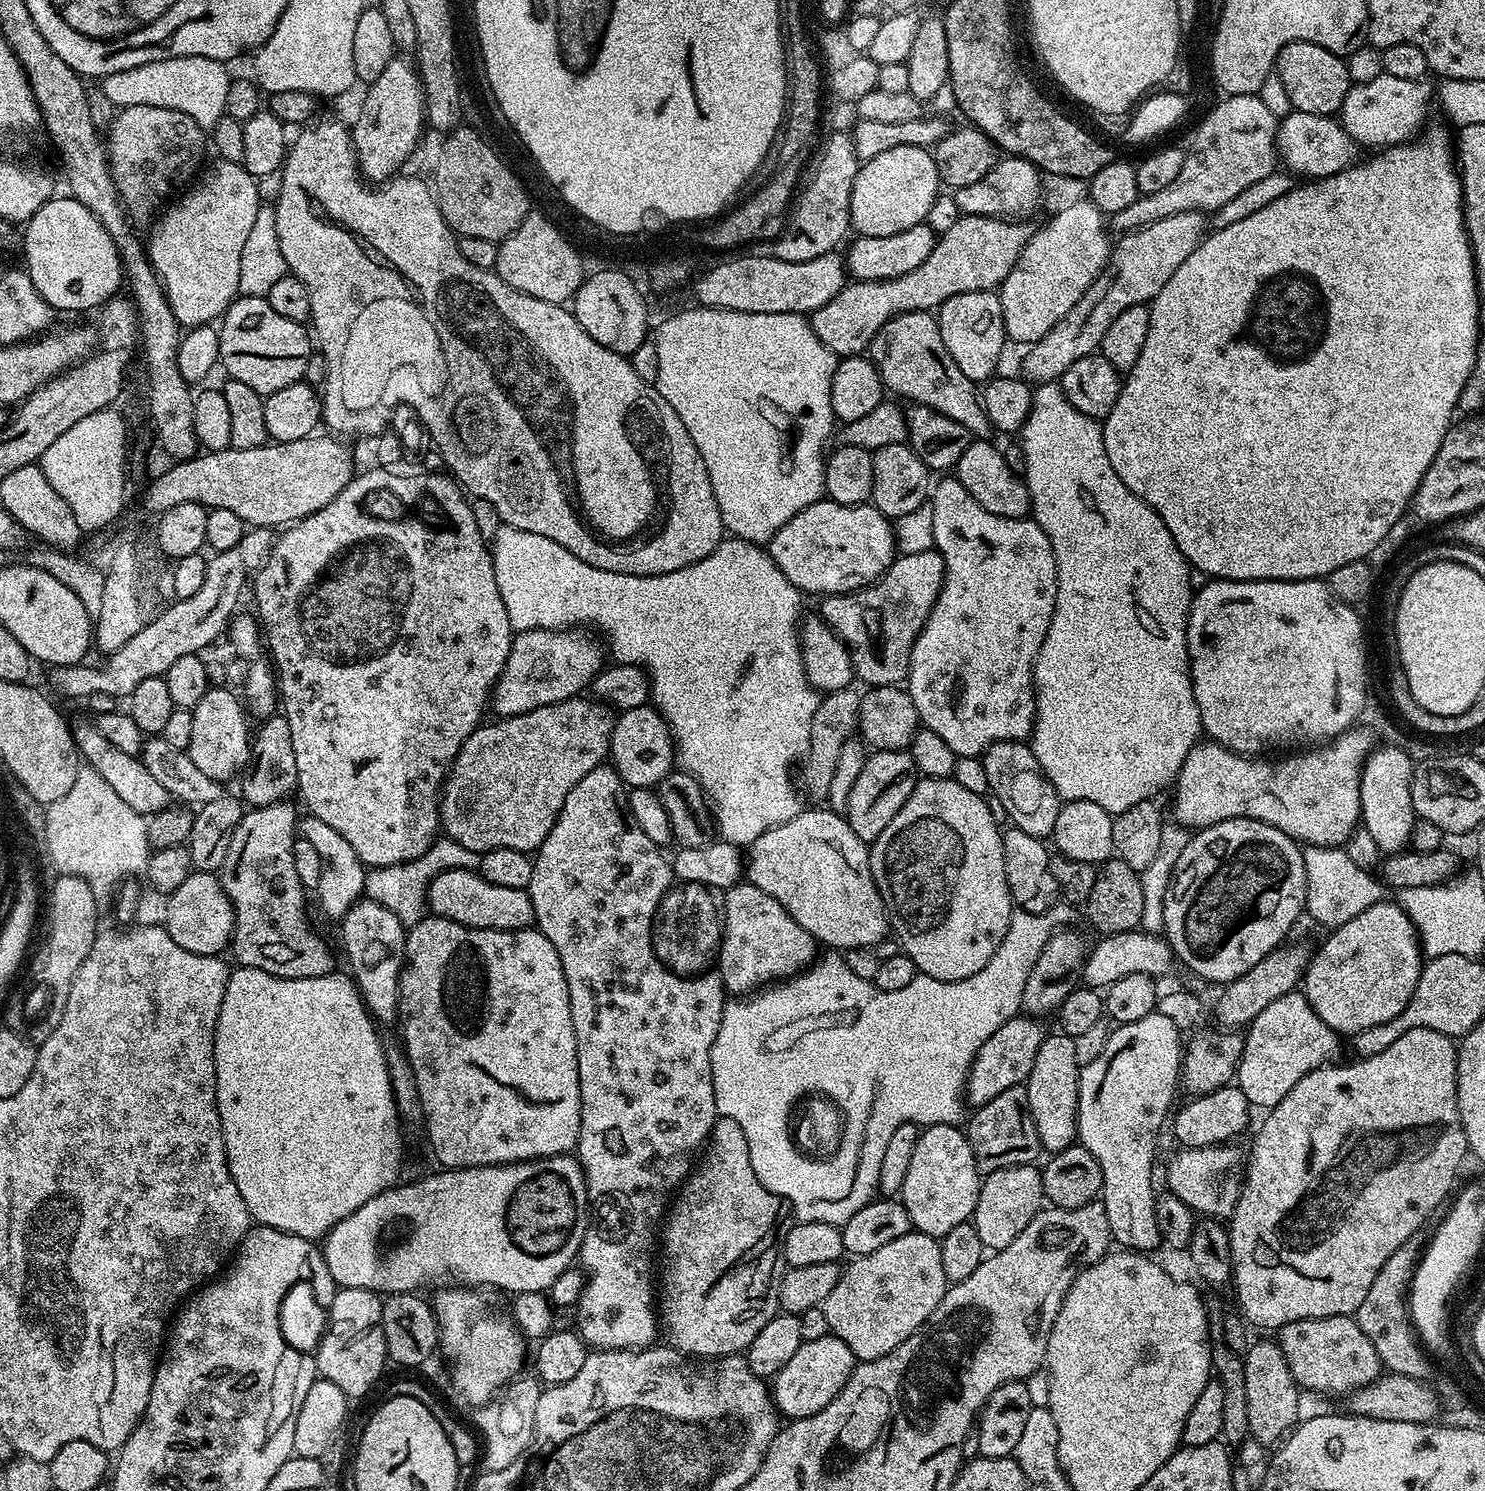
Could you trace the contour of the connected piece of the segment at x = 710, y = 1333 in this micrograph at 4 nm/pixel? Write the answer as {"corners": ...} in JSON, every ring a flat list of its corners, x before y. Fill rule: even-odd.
{"corners":[[720,1116,708,1136,703,1156,679,1189,662,1228,662,1248,665,1248,664,1281,661,1284,659,1281,658,1284,658,1320,663,1335,664,1332,666,1334,665,1341,676,1351,696,1358,715,1358,739,1355,747,1351,758,1331,779,1313,778,1290,784,1254,783,1251,769,1249,771,1246,782,1246,782,1240,772,1238,781,1238,778,1234,780,1211,786,1207,786,1202,778,1194,766,1190,762,1182,758,1182,758,1174,754,1174,754,1166,750,1166,750,1146,746,1146,746,1134,742,1134,742,1126,738,1126,738,1122],[761,1247,768,1251,763,1254,766,1268,760,1268,766,1270,766,1274,754,1274,758,1282,754,1282,752,1286,718,1284,724,1270,741,1263,749,1252,760,1250]]}

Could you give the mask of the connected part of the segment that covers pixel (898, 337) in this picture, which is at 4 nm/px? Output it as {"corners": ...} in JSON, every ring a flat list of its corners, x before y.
{"corners":[[904,312,901,316,887,320,872,340,870,359,889,393,897,392,912,404,921,404,946,418,954,418,954,422,966,426,973,438,988,438,993,435,992,423,986,418,984,405,978,399,977,385,970,378,966,378,966,374,958,370,958,362,950,358,950,350,946,350,946,342,942,342,939,319,932,312]]}

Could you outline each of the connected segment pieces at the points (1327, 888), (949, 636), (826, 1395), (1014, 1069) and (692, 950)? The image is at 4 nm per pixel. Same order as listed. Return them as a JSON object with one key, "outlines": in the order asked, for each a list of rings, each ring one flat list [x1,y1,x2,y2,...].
{"outlines":[[[1308,846,1303,849,1306,866,1306,898,1304,899,1306,912,1318,923,1325,924,1325,929,1328,930,1350,922,1350,918,1362,914,1362,910,1381,903,1385,899,1385,889,1381,881,1377,877,1376,881,1374,877,1367,876,1344,851,1343,847]],[[954,478,940,480,937,484,935,481,930,492,930,503,934,514,934,548,944,560,944,585,922,630,912,643,906,689,910,698,913,699,914,706,917,707,919,723,923,727,938,734,938,738,942,738,942,742,950,746,955,756,979,757,1000,740,1027,741,1032,735,1033,728,1036,727,1036,685,1032,683,1032,668,1036,665,1040,647,1050,630,1050,622,1058,598,1056,559,1054,550,1050,546,1050,538,1046,538,1046,534,1037,526,1035,519,1002,518,998,514,990,514,990,510,982,510,982,506,974,502,966,486,962,486,962,482]],[[829,1334,806,1340,802,1346,798,1346,798,1354,794,1354,794,1358,790,1358,790,1362,786,1362,786,1366,782,1366,780,1373,771,1381,770,1391,777,1413,781,1417,788,1416,784,1418,789,1421,818,1414,818,1410,834,1402,857,1363,855,1354,840,1337]],[[1017,1014,1007,1020,1001,1028,986,1042,975,1049,972,1060,972,1073,966,1076,966,1100,972,1106,990,1102,990,1098,998,1098,1002,1090,1010,1090,1010,1086,1018,1086,1027,1081,1030,1070,1034,1070,1034,1058,1038,1058,1038,1046,1042,1046,1046,1035,1039,1019,1027,1014]],[[705,884,673,886,662,898,652,922,652,945,661,964,679,976,699,976,717,963,722,935,722,912,713,889]]]}

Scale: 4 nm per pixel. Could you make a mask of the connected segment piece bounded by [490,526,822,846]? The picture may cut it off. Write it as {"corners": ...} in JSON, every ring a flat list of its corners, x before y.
{"corners":[[501,526,496,539,491,541,492,565,496,571,498,590,502,594,502,602,506,602,506,614,510,614,510,622,517,633,529,632,535,628,549,630,572,630,576,624,593,624,608,635,608,644,612,647,611,659,618,664,638,664,644,669,650,681,650,700,657,712,672,730,674,756,679,767,689,772,703,788,711,815,714,817,714,828,719,839,727,844,747,846,753,844,764,832,777,828,780,824,790,822,802,810,802,804,796,797,798,788,794,780,792,763,799,761,808,750,811,742,811,719,822,699,821,693,807,680,804,673,804,662,801,656,801,637,798,635,800,616,800,589,794,587,778,570,772,557,761,545,752,544,749,540,725,538,706,558,686,566,682,570,674,570,670,574,657,576,635,576,634,574,618,574,610,570,598,570,590,566,590,562,582,562,570,550,558,546,558,542,550,542,550,538,542,538,542,534,530,534,526,530]]}

